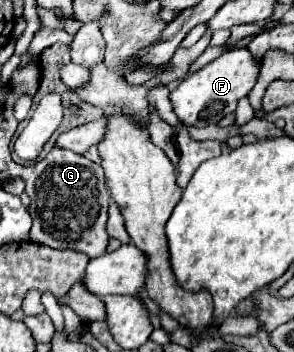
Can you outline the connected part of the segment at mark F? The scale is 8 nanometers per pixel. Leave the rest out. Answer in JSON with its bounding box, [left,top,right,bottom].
[169,48,261,126]

